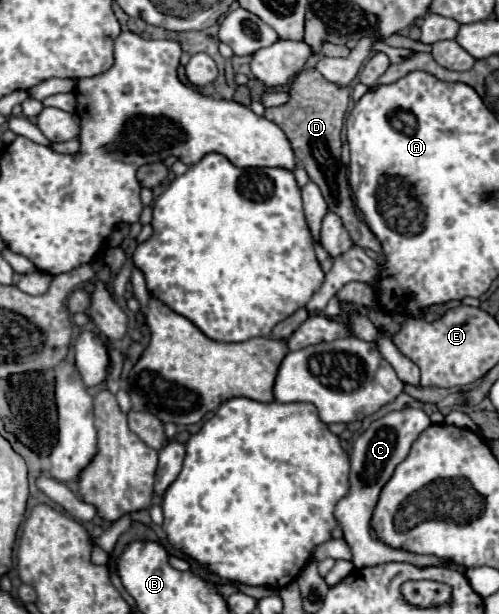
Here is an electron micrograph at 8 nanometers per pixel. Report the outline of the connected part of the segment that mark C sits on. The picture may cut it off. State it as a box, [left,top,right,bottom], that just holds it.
[336,407,452,569]

